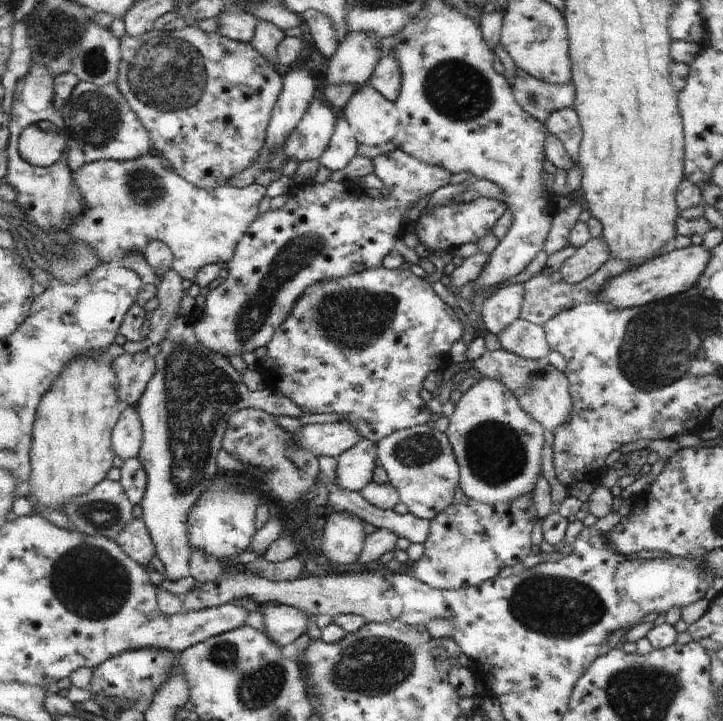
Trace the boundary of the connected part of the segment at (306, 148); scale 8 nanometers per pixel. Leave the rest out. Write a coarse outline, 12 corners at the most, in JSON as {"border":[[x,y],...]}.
{"border":[[313,101],[285,141],[287,160],[320,160],[340,114]]}

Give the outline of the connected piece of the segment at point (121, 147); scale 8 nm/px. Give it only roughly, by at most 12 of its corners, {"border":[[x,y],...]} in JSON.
{"border":[[81,81],[60,113],[87,163],[155,152],[115,83]]}

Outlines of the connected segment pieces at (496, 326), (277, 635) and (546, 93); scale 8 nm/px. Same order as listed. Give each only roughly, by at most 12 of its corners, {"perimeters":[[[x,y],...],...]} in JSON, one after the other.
{"perimeters":[[[522,283],[506,284],[478,306],[484,330],[497,336],[517,319]],[[291,605],[261,609],[265,634],[279,646],[307,632],[308,613]],[[513,70],[515,102],[535,120],[571,108],[572,84]]]}

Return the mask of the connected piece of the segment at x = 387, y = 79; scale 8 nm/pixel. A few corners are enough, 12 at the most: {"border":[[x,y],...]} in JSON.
{"border":[[391,52],[379,61],[371,84],[390,101],[402,89],[401,67]]}

